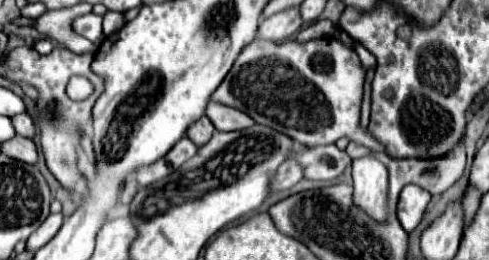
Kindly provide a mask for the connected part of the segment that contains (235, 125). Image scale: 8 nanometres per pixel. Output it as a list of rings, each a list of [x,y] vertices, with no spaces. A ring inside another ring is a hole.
[[[207,104],[207,118],[213,122],[213,126],[217,130],[223,132],[231,132],[231,130],[245,130],[251,124],[255,124],[247,114],[235,110],[235,108],[227,108],[221,104]]]

